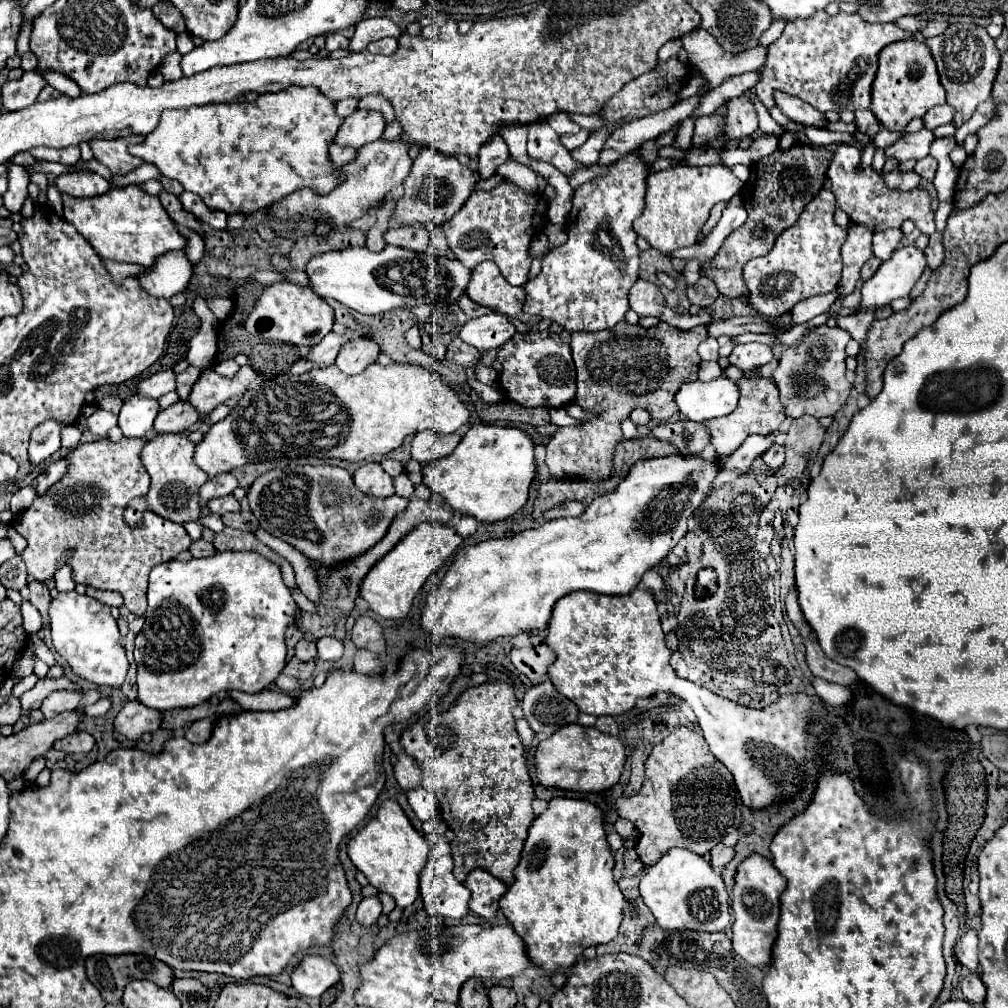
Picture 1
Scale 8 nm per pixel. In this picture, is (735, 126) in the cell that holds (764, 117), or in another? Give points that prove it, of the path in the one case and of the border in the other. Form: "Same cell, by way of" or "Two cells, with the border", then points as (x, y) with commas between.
Two cells, with the border (746, 93), (747, 96), (749, 96), (750, 101), (753, 103), (755, 110), (757, 111), (757, 116), (759, 119), (758, 130)

